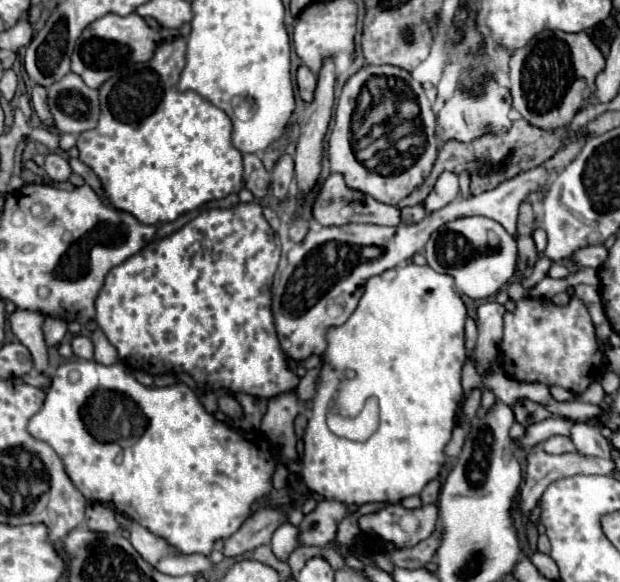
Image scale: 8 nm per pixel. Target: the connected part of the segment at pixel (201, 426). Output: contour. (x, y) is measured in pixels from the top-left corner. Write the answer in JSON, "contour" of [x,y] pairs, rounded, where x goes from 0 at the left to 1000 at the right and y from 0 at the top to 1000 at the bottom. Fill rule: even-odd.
{"contour":[[[108,620],[102,624],[89,648],[82,665],[76,668],[76,682],[73,692],[66,699],[66,706],[60,713],[50,716],[47,723],[47,744],[56,754],[76,758],[92,782],[98,785],[108,816],[115,820],[115,826],[121,830],[121,837],[134,847],[137,857],[144,861],[160,861],[160,864],[176,864],[182,868],[192,881],[208,885],[215,895],[224,895],[234,909],[240,909],[247,919],[269,926],[273,936],[282,943],[285,954],[311,954],[311,950],[324,950],[331,957],[340,954],[344,936],[350,926],[369,926],[369,919],[376,919],[376,912],[382,912],[389,905],[389,899],[402,888],[405,881],[405,868],[411,857],[424,854],[434,847],[437,840],[437,816],[444,806],[444,775],[431,758],[402,758],[392,744],[366,734],[363,727],[350,723],[340,710],[334,710],[318,682],[318,675],[311,668],[305,668],[295,658],[282,658],[263,668],[240,668],[234,662],[227,662],[215,644],[202,641],[202,627],[198,624],[185,624],[185,627],[163,627],[156,620]],[[124,641],[124,655],[115,655],[111,644]]]}

